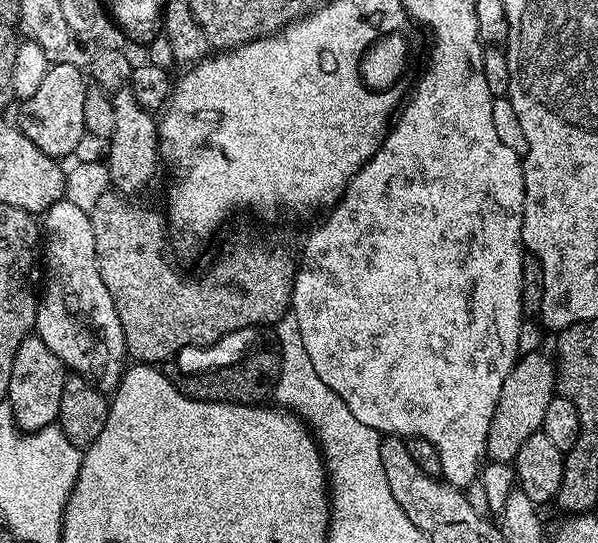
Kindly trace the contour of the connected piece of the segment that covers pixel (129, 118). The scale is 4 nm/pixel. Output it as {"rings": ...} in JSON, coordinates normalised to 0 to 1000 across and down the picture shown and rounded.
{"rings":[[[217,162],[192,166],[187,177],[191,238],[179,258],[177,302],[184,339],[192,354],[212,363],[229,361],[254,330],[266,298],[266,232],[259,214],[231,190]]]}

